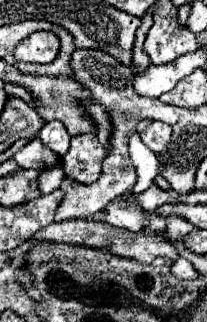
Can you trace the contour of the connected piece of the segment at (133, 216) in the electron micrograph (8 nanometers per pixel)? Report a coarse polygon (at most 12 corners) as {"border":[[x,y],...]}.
{"border":[[108,203],[102,221],[124,229],[144,229],[134,203]]}

